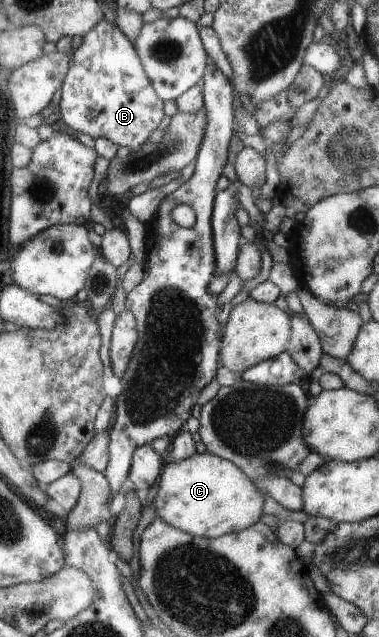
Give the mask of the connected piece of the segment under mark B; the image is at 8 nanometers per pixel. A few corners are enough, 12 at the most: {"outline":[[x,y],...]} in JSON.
{"outline":[[100,20],[82,37],[59,118],[136,150],[163,99],[133,41]]}

